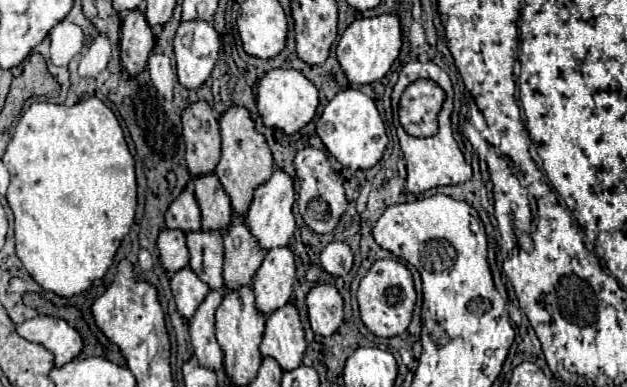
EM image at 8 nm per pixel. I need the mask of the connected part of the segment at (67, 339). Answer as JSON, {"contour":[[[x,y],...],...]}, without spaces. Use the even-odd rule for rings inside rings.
{"contour":[[[37,316],[17,326],[17,334],[29,342],[43,344],[55,356],[57,368],[71,362],[83,348],[79,332],[61,318]]]}

